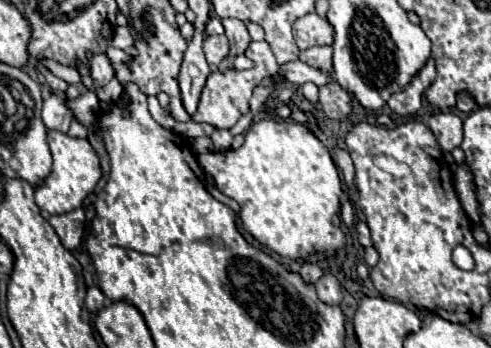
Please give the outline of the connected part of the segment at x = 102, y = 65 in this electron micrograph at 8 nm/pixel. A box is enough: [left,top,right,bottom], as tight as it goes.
[89,54,115,88]

